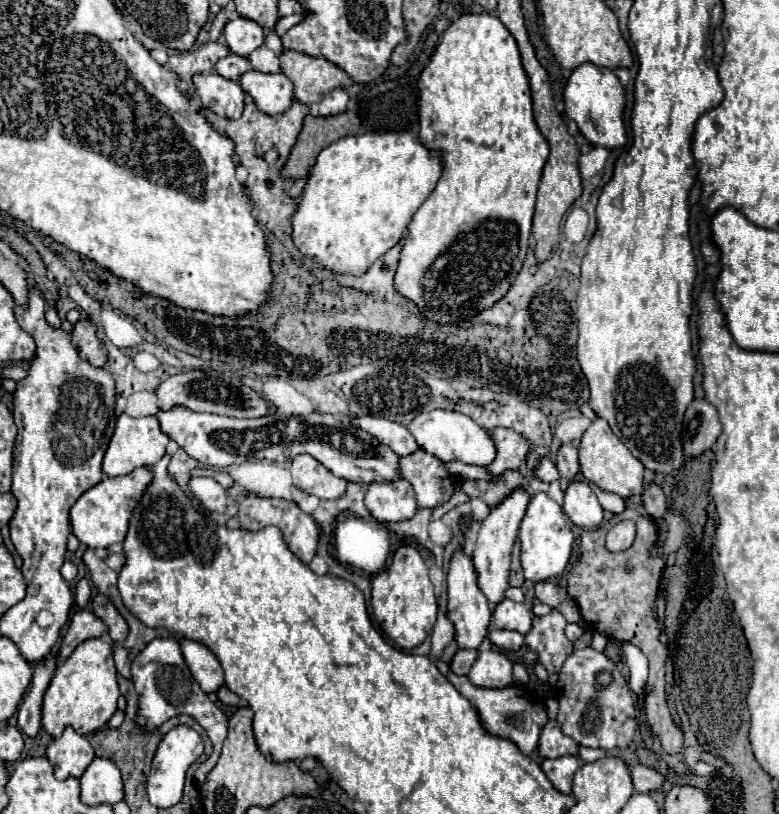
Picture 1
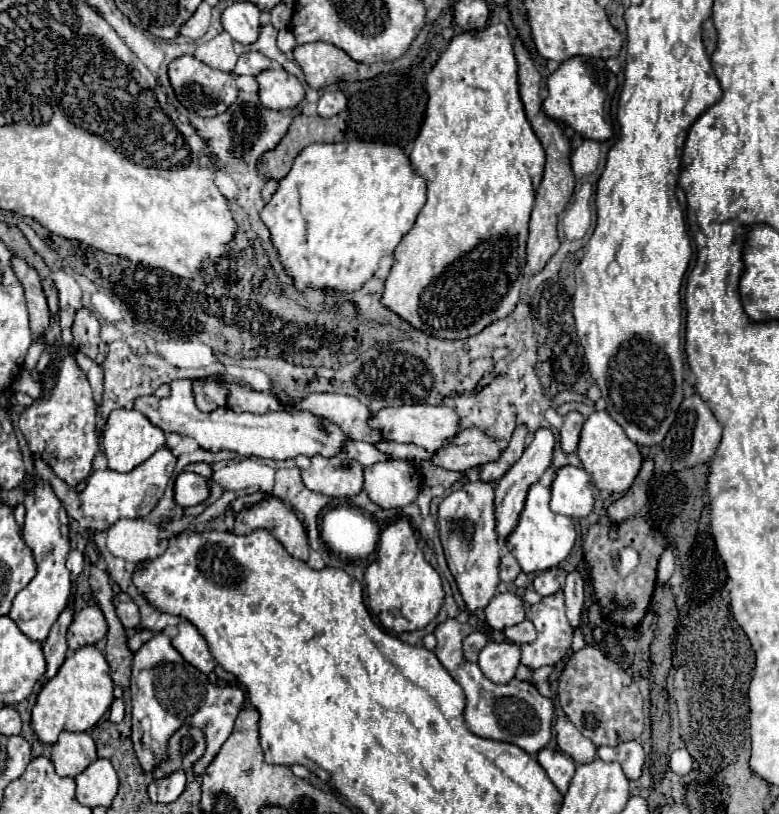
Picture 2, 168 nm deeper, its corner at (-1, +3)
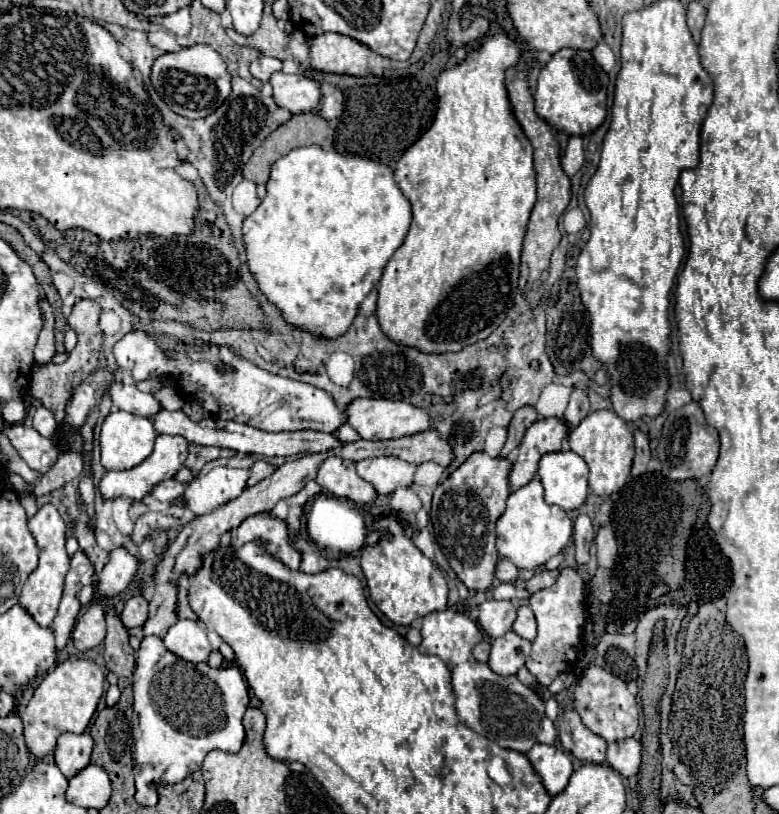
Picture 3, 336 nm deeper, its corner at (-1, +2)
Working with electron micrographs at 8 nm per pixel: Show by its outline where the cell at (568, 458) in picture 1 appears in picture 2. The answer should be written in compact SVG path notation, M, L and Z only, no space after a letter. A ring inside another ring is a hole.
M568 413L564 417L564 425L560 429L560 447L564 453L576 453L582 425L584 425L584 417L580 413Z

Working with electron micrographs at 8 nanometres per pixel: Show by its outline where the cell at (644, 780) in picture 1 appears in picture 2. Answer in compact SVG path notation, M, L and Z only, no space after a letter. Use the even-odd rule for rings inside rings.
M638 741L620 743L616 747L602 745L602 747L598 747L596 755L602 761L618 761L628 779L640 779L640 775L642 775L646 755L644 755L644 749L642 749L642 745Z

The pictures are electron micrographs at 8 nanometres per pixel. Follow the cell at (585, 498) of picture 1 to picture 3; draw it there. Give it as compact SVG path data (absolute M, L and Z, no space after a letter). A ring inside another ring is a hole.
M568 452L544 454L538 462L538 476L544 486L544 500L564 510L578 510L588 496L588 464Z

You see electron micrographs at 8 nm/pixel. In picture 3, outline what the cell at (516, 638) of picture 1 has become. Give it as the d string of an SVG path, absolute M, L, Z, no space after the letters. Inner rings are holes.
M528 604L518 608L518 618L516 618L512 630L516 634L520 634L522 638L530 640L530 642L536 638L536 618L534 618L534 612L532 612L532 608Z

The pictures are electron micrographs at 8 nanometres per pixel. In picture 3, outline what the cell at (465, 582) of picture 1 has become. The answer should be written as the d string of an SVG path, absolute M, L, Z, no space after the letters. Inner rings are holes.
M486 452L472 454L462 462L444 482L434 490L432 498L432 526L438 546L442 548L448 564L456 576L468 586L468 590L488 590L494 580L494 570L498 562L496 552L496 532L494 524L506 506L510 494L508 474L512 462L508 458L492 458Z

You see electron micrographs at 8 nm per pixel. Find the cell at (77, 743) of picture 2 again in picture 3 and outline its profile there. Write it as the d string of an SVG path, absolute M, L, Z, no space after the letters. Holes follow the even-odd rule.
M88 732L62 734L58 738L54 758L56 766L68 780L90 764L90 756L92 756L92 738Z

